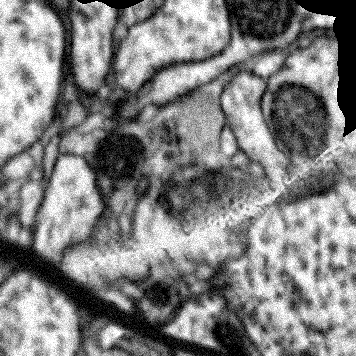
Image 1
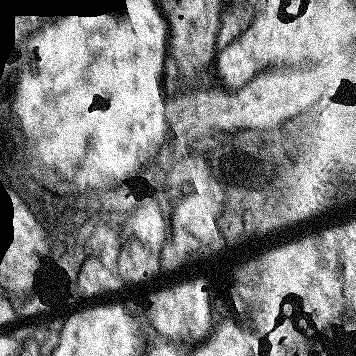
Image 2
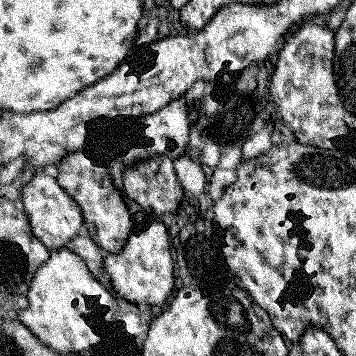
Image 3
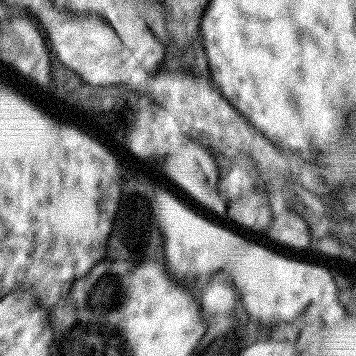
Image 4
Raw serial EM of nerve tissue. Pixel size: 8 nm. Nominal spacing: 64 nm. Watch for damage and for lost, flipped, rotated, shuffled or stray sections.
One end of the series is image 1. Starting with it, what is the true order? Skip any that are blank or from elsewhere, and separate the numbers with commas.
1, 2, 4, 3

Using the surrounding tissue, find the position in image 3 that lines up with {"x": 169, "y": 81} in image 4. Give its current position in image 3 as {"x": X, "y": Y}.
{"x": 173, "y": 48}

